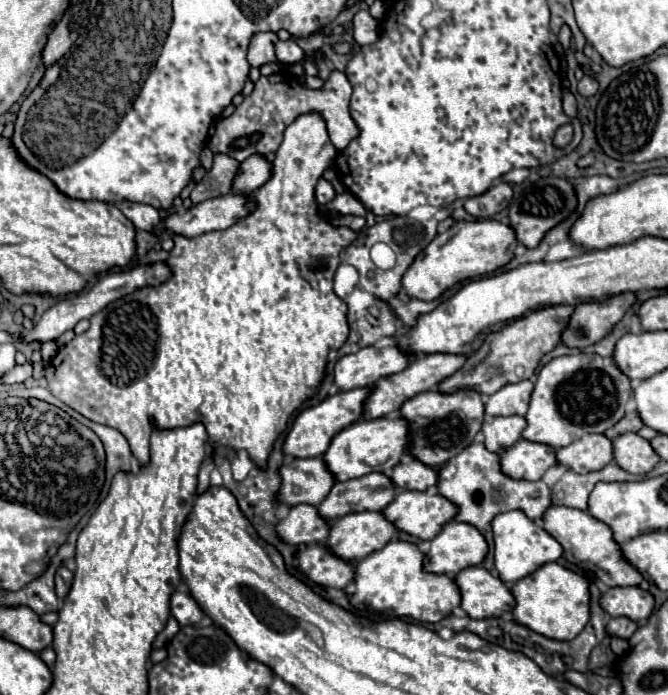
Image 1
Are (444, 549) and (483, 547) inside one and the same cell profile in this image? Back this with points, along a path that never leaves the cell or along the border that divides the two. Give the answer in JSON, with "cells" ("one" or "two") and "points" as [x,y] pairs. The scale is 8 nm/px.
{"cells":"one","points":[[448,547]]}

